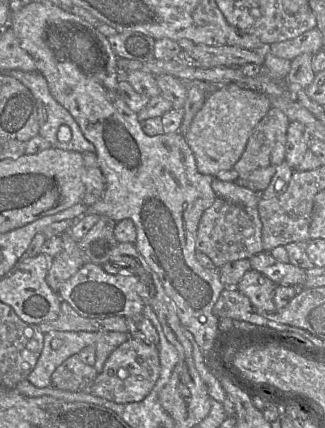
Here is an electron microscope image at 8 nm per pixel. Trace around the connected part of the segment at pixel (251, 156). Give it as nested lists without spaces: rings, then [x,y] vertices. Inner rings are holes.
[[[271,107],[253,128],[242,155],[233,166],[239,178],[246,181],[247,188],[261,193],[269,185],[277,166],[285,160],[289,123],[289,119],[280,109]]]

